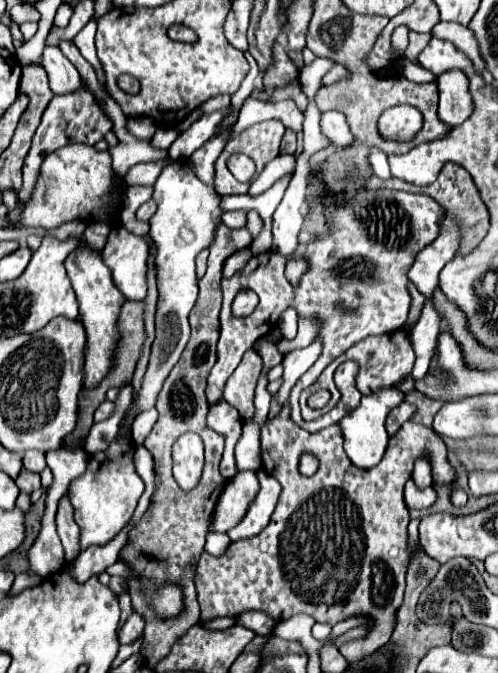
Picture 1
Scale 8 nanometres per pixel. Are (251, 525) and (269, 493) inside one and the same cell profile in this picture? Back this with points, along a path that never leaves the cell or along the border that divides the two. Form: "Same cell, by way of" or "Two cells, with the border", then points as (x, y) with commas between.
Same cell, by way of (253, 527)

